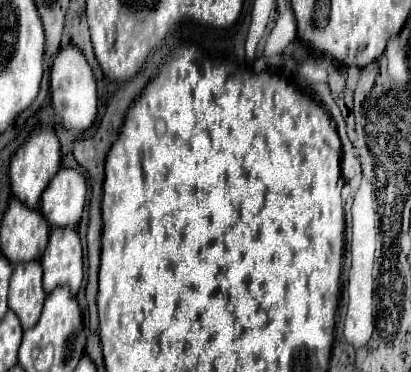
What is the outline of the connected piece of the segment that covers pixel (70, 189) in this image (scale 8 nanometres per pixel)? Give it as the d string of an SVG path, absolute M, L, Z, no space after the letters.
M61 167L41 197L41 213L49 225L77 227L87 197L85 177L77 169Z

